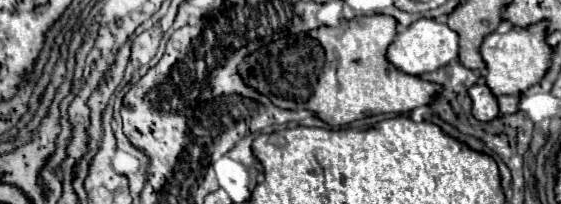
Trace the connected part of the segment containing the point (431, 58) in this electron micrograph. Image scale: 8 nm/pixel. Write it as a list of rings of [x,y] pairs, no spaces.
[[[430,18],[412,22],[404,32],[398,32],[392,44],[386,48],[386,60],[400,72],[418,76],[422,72],[434,72],[434,68],[446,66],[458,56],[458,34],[446,24],[438,24]]]

